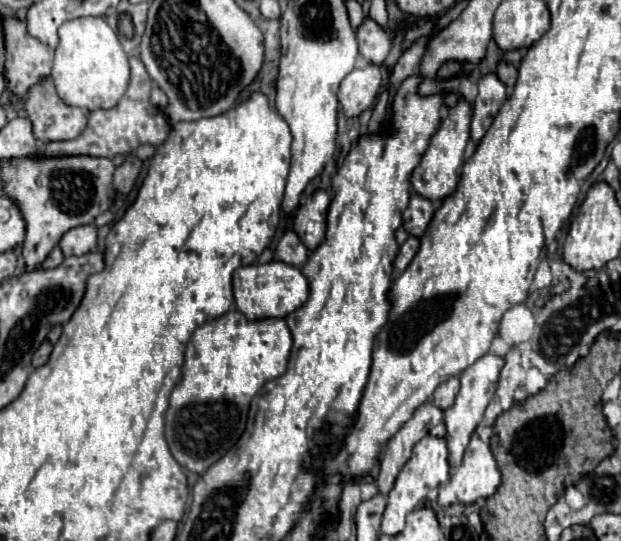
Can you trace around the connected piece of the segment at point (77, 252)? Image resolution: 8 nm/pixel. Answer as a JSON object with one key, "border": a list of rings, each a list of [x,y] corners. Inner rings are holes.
{"border":[[[86,224],[86,226],[76,226],[68,230],[62,240],[60,248],[64,256],[82,256],[88,252],[96,250],[96,226]]]}

